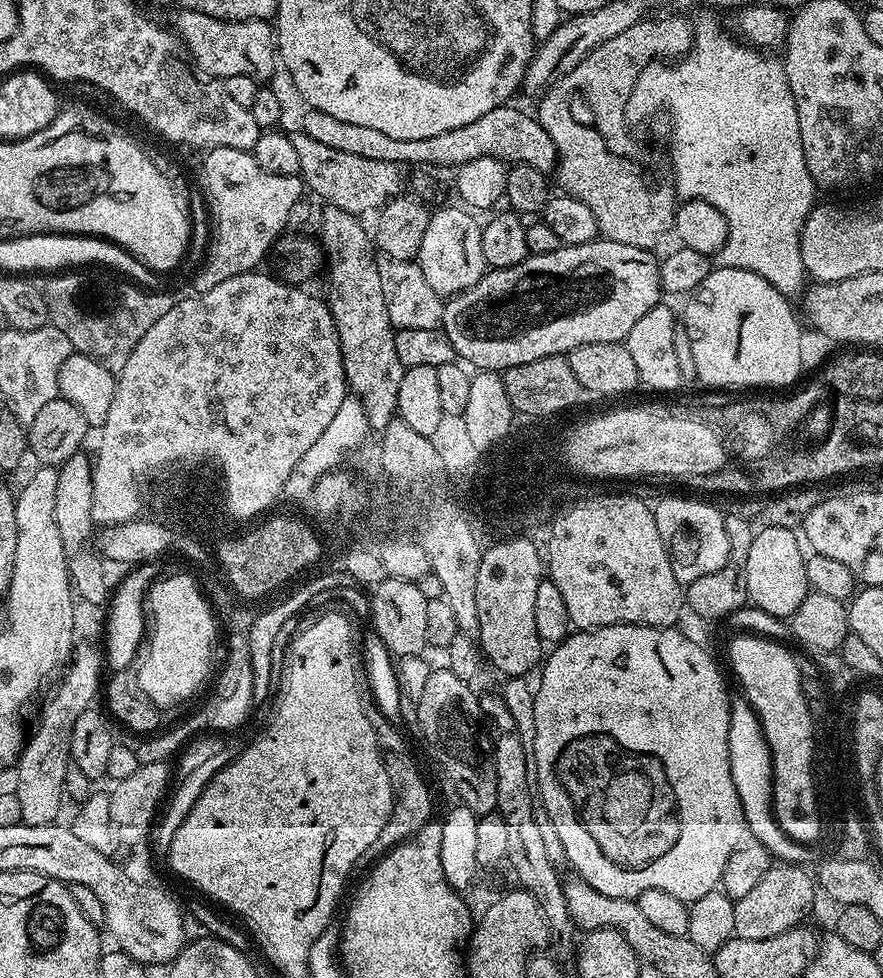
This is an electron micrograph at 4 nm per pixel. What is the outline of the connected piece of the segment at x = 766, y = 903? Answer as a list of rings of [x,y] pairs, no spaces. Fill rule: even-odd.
[[[773,863],[772,868],[766,870],[766,875],[743,898],[734,901],[735,938],[750,938],[751,940],[774,938],[778,934],[786,934],[786,930],[801,927],[812,915],[812,907],[818,891],[818,884],[813,873],[811,876],[808,872],[811,871],[807,867],[798,864]]]

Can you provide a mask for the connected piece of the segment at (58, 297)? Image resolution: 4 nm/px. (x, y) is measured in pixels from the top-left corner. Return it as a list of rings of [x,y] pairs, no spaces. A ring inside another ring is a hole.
[[[68,270],[63,274],[52,274],[42,284],[42,291],[48,307],[50,324],[66,334],[75,351],[86,354],[106,366],[113,374],[119,374],[122,366],[126,366],[126,358],[134,354],[134,346],[142,342],[142,337],[166,310],[174,303],[173,297],[168,297],[164,290],[145,290],[124,278],[110,276],[91,276],[88,270]]]

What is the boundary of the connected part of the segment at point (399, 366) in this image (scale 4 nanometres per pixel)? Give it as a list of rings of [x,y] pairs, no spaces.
[[[327,203],[322,208],[320,234],[324,238],[322,242],[326,251],[326,272],[328,268],[330,274],[326,303],[331,310],[331,317],[334,318],[335,329],[338,330],[344,376],[353,395],[359,396],[363,403],[369,427],[373,431],[382,432],[396,417],[397,394],[402,384],[402,375],[405,374],[405,366],[398,358],[395,328],[390,322],[381,289],[375,241],[371,233],[366,232],[359,217]]]

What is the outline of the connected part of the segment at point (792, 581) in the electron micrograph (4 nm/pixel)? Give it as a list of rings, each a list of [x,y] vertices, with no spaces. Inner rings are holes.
[[[760,528],[750,542],[750,554],[746,554],[744,569],[749,601],[755,607],[766,610],[766,614],[790,618],[808,597],[810,589],[806,578],[806,552],[801,537],[793,529]]]

